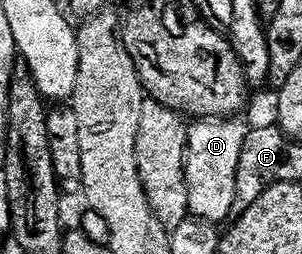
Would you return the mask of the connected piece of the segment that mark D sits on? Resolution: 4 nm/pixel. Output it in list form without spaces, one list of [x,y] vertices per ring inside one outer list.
[[[215,118],[212,120],[199,120],[191,123],[186,129],[186,189],[188,190],[189,215],[211,226],[218,223],[229,214],[234,204],[234,175],[237,172],[237,163],[244,150],[244,138],[247,125],[242,125],[237,118]]]

